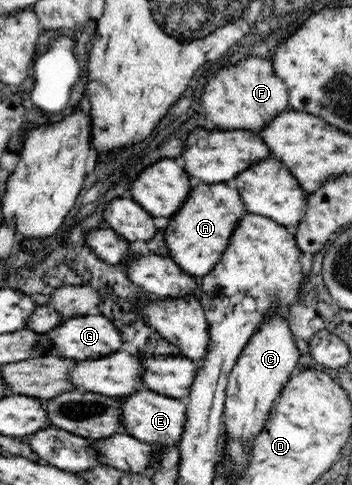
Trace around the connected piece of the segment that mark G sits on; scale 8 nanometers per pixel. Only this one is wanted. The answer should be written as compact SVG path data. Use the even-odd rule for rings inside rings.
M103 314L84 315L66 319L66 322L49 332L51 353L71 360L97 360L119 352L124 344L121 331Z

